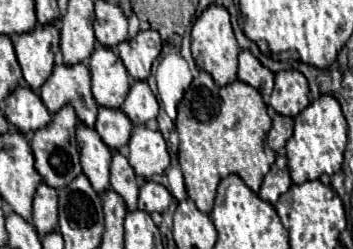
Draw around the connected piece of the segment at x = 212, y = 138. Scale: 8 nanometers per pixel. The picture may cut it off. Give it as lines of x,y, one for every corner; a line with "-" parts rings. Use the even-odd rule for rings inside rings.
199,72
179,104
175,126
179,132
179,166
183,170
187,196
195,202
197,210
203,214
211,212
217,184
231,174
239,176
249,190
259,192
275,158
265,144
271,118
255,88
241,84
239,80
217,86
209,74

